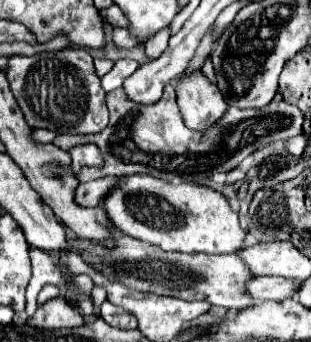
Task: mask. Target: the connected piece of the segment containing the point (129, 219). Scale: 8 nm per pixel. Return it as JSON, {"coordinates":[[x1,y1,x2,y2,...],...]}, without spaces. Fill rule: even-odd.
{"coordinates":[[130,175,104,199,102,207,106,207,108,217,122,233,158,245,164,251,222,255,238,253,246,247,246,231,240,227,238,213,222,193,204,185,174,185,150,175]]}

